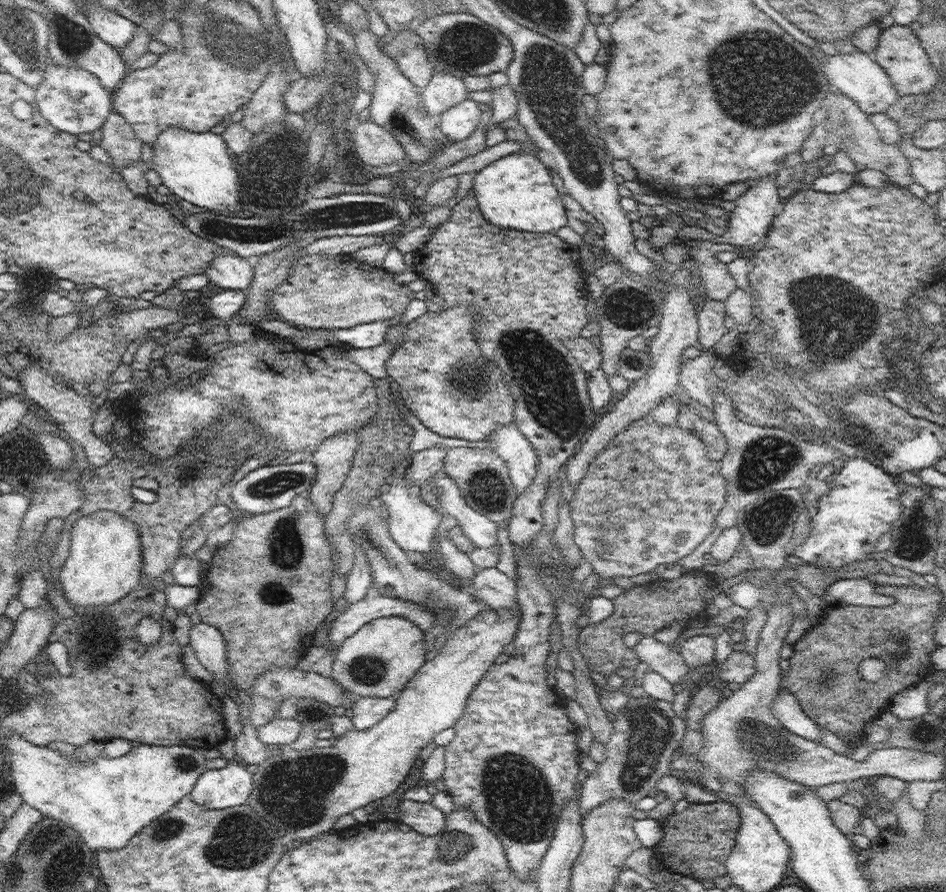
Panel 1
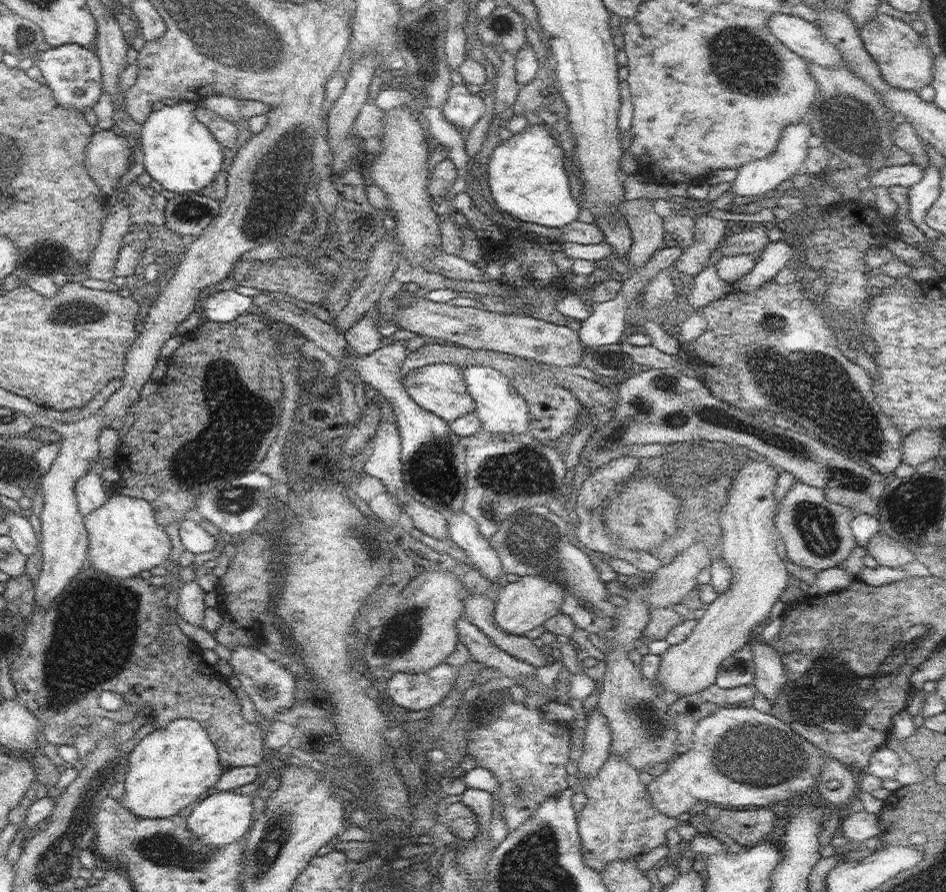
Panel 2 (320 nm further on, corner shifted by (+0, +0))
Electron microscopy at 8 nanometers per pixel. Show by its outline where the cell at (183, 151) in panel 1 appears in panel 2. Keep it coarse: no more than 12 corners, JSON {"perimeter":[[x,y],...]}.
{"perimeter":[[165,105],[136,140],[163,189],[196,193],[228,155],[194,114]]}

